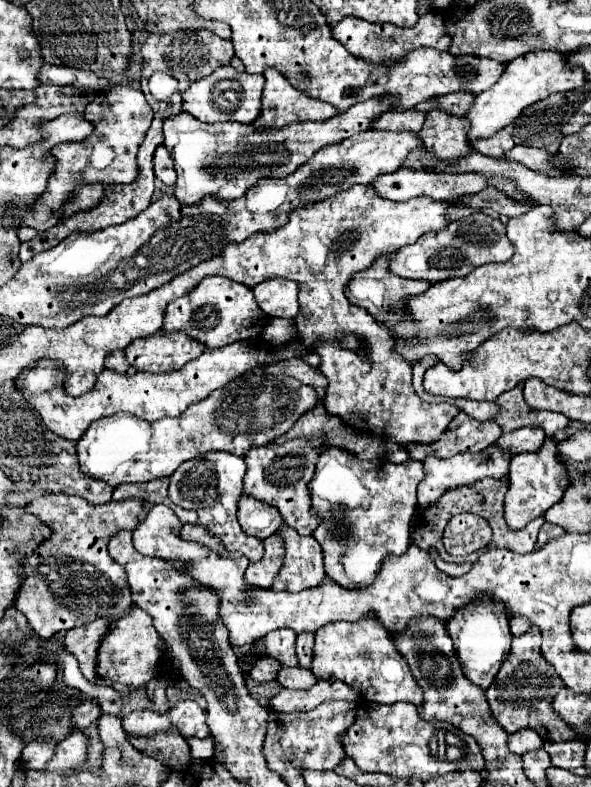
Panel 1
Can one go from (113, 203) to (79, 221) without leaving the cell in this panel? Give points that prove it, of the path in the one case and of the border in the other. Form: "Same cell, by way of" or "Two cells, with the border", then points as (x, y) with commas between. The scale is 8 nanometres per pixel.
Same cell, by way of (95, 214)

